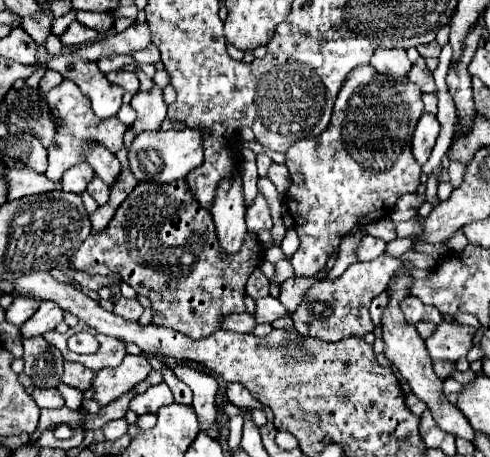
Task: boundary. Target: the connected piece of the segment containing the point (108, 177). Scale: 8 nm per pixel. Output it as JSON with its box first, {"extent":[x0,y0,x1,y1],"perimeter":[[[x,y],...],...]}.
{"extent":[86,145,122,187],"perimeter":[[[94,145],[86,151],[86,163],[90,163],[92,169],[96,171],[96,175],[110,187],[114,185],[120,169],[122,169],[116,155],[112,155],[108,149],[104,149],[100,145]]]}

